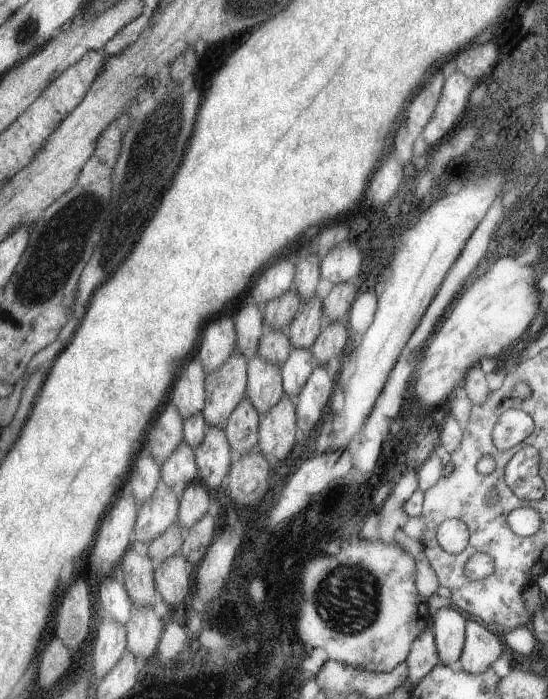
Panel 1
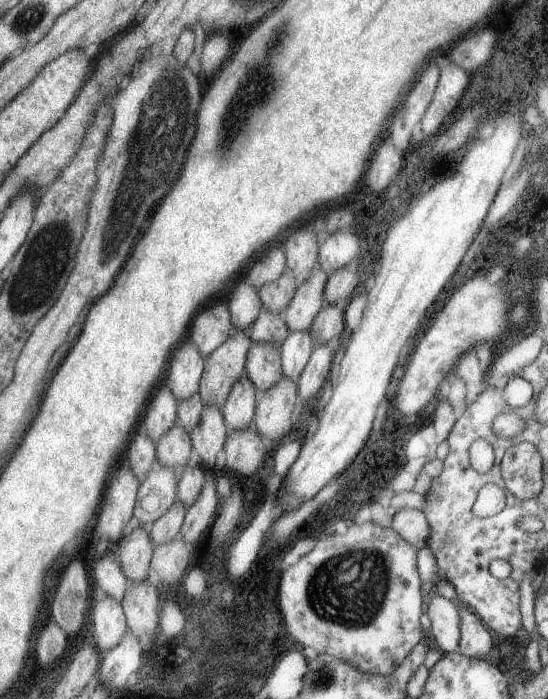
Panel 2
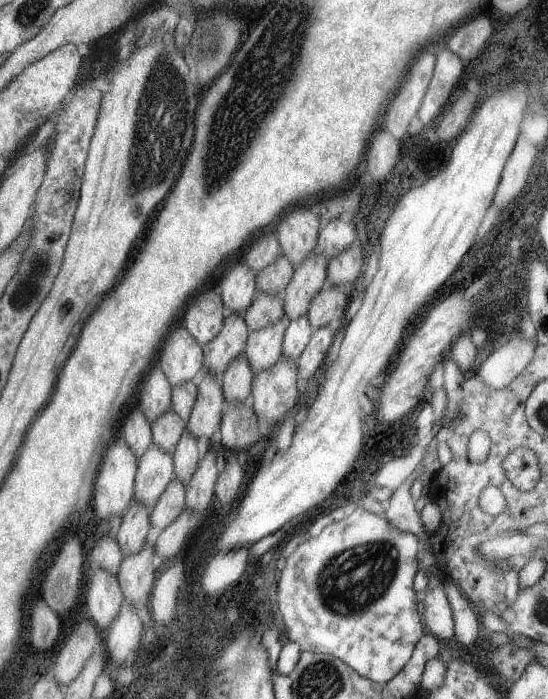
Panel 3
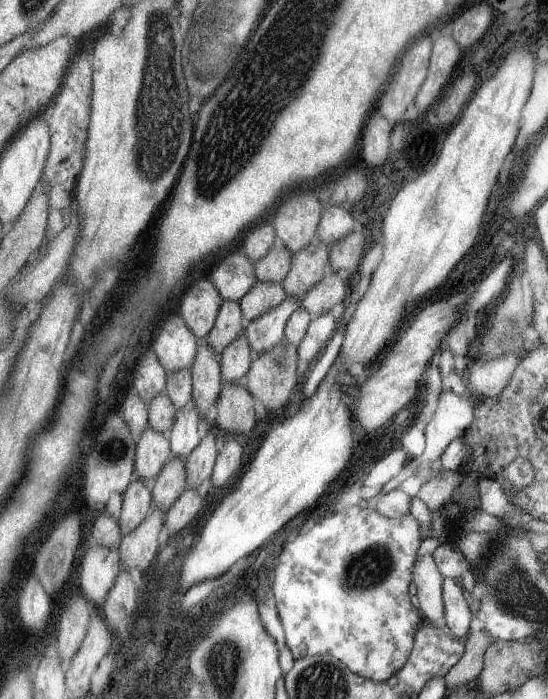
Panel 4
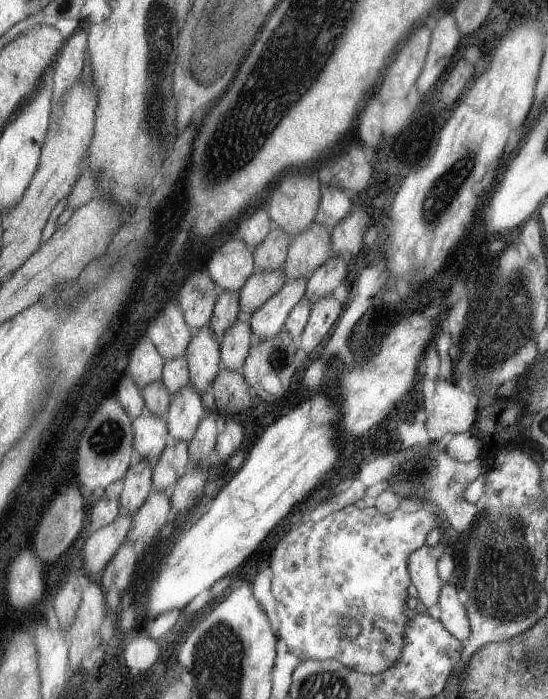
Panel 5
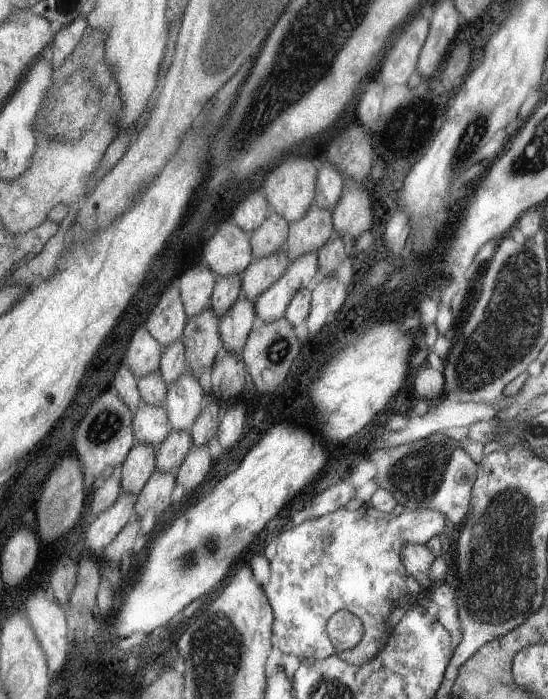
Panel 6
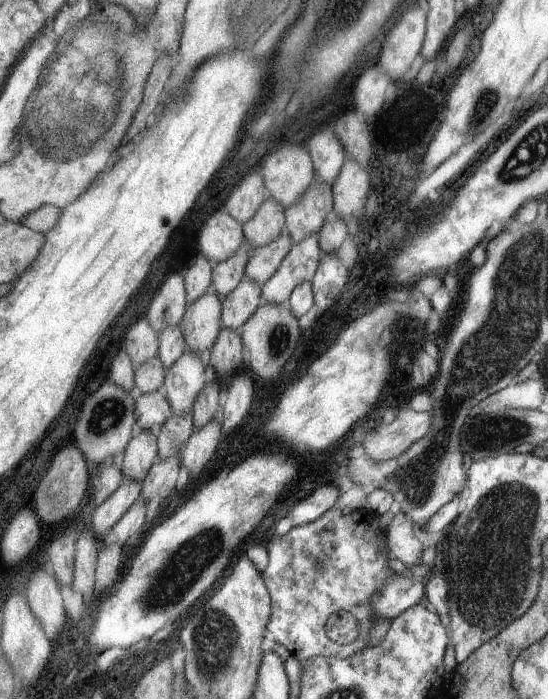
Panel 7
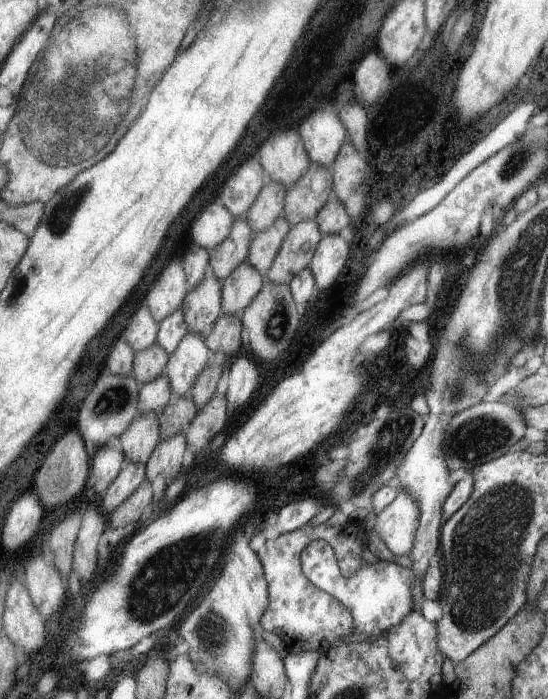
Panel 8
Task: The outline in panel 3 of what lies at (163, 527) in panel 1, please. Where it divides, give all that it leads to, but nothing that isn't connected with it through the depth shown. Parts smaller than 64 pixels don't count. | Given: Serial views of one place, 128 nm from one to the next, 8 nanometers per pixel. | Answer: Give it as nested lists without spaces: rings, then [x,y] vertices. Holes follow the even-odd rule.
[[[151,445],[139,459],[136,500],[152,512],[162,492],[176,479],[173,456]]]

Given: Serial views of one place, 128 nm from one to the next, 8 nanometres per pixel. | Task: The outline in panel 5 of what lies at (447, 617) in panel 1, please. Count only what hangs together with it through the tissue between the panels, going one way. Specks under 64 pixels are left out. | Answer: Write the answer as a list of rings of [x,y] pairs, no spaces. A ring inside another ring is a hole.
[[[442,532],[437,546],[421,546],[409,558],[413,584],[418,591],[417,599],[420,599],[427,608],[437,605],[441,588],[445,583],[438,575],[436,562],[445,554],[447,544],[445,532]]]

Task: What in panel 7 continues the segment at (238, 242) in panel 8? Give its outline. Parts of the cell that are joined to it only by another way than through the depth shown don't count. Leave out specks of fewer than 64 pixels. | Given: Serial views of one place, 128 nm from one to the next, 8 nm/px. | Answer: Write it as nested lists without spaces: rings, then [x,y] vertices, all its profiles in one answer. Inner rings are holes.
[[[248,241],[242,242],[236,250],[236,256],[230,256],[226,262],[213,265],[212,290],[223,301],[240,282],[245,275],[245,266],[252,253]]]

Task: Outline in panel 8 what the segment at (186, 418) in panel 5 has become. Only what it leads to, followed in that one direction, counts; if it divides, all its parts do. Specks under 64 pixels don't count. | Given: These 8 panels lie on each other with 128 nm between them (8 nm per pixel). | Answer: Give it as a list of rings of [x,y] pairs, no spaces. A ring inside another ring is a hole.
[[[186,331],[186,336],[182,338],[174,354],[170,354],[163,371],[172,392],[178,393],[182,398],[191,399],[194,383],[210,360],[208,347],[204,344],[201,333]]]

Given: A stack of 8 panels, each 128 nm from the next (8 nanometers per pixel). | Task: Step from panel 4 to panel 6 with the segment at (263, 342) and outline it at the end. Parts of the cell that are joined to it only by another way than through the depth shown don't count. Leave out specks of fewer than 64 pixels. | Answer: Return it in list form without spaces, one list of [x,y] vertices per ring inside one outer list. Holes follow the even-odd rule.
[[[308,252],[291,262],[286,274],[282,275],[282,278],[256,302],[253,302],[256,321],[268,324],[284,317],[286,307],[294,298],[294,294],[302,288],[311,288],[318,278],[317,254]]]

